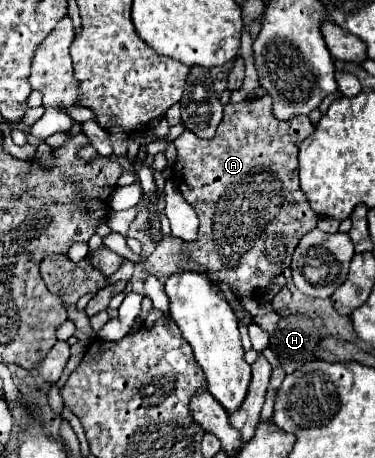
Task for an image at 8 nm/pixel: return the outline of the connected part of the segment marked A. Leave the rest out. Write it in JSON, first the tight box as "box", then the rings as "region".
{"box":[172,93,318,309],"region":[[[266,93],[256,99],[226,105],[216,137],[200,139],[190,129],[184,129],[174,141],[178,159],[172,169],[172,181],[200,219],[198,239],[184,243],[180,255],[184,261],[194,261],[204,267],[208,275],[218,279],[218,285],[226,285],[234,293],[238,309],[242,309],[244,297],[252,297],[256,289],[268,287],[276,275],[290,267],[298,241],[316,227],[318,215],[298,187],[298,145],[312,131],[312,123],[306,115],[294,117],[292,121],[272,117],[272,97]]]}

